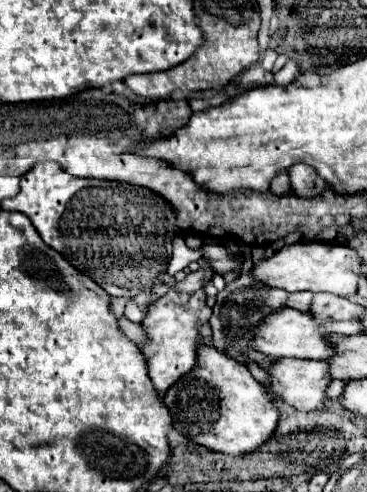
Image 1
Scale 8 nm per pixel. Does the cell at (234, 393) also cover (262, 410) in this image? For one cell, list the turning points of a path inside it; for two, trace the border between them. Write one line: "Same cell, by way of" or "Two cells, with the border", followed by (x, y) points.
Same cell, by way of (248, 399)

